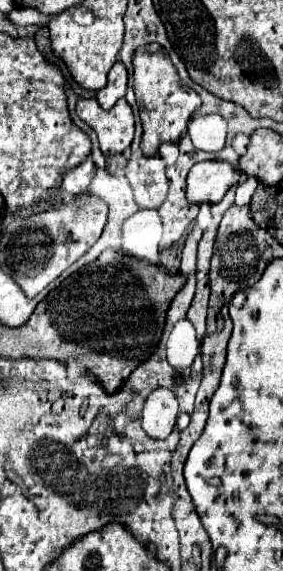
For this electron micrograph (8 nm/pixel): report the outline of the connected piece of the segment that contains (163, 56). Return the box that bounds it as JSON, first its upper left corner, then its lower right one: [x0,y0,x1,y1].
[132,43,200,155]

